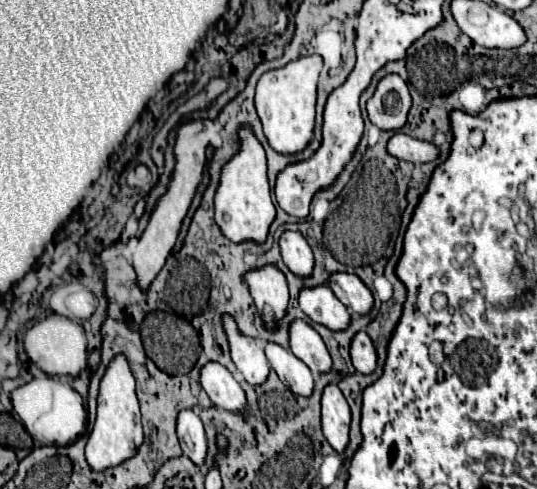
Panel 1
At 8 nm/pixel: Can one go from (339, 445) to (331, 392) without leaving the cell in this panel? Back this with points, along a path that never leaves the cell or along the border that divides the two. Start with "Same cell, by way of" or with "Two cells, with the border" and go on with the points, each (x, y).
Same cell, by way of (335, 416)

